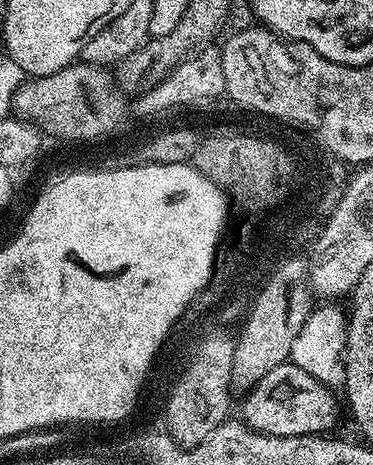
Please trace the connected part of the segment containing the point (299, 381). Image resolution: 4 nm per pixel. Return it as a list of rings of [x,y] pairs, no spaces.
[[[289,362],[276,366],[276,370],[268,370],[264,378],[257,380],[253,388],[245,393],[246,405],[240,413],[241,419],[249,424],[254,430],[280,430],[284,436],[313,436],[325,433],[325,428],[330,427],[334,422],[334,416],[338,410],[338,404],[334,401],[335,393],[325,388],[318,380],[312,378],[300,366]]]

